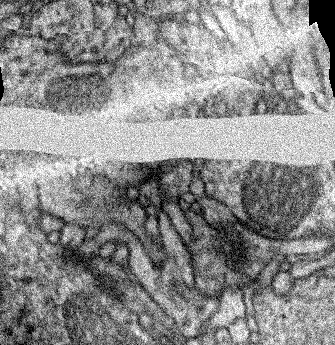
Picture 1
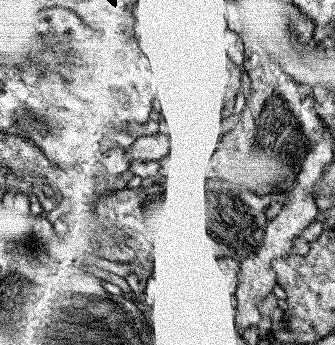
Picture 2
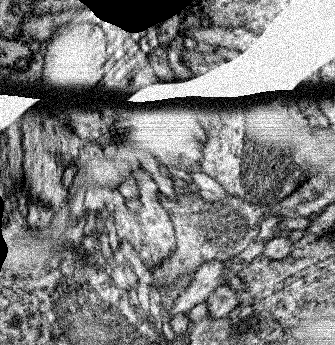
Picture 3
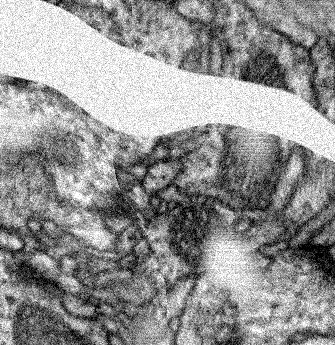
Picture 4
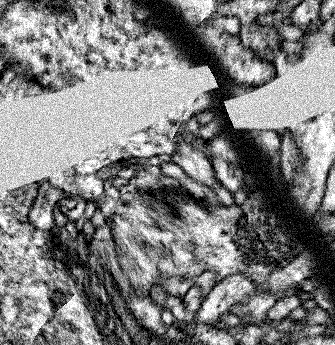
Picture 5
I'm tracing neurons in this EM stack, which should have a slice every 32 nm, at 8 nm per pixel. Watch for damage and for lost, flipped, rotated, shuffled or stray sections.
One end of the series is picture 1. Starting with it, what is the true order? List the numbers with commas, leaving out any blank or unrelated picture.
1, 3, 4, 2, 5

